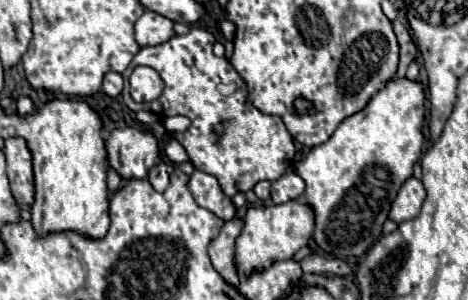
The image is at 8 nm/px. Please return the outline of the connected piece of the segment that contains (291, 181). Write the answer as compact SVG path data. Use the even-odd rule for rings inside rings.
M286 172L282 178L272 182L272 200L274 204L284 204L300 198L304 192L304 182L296 172Z

